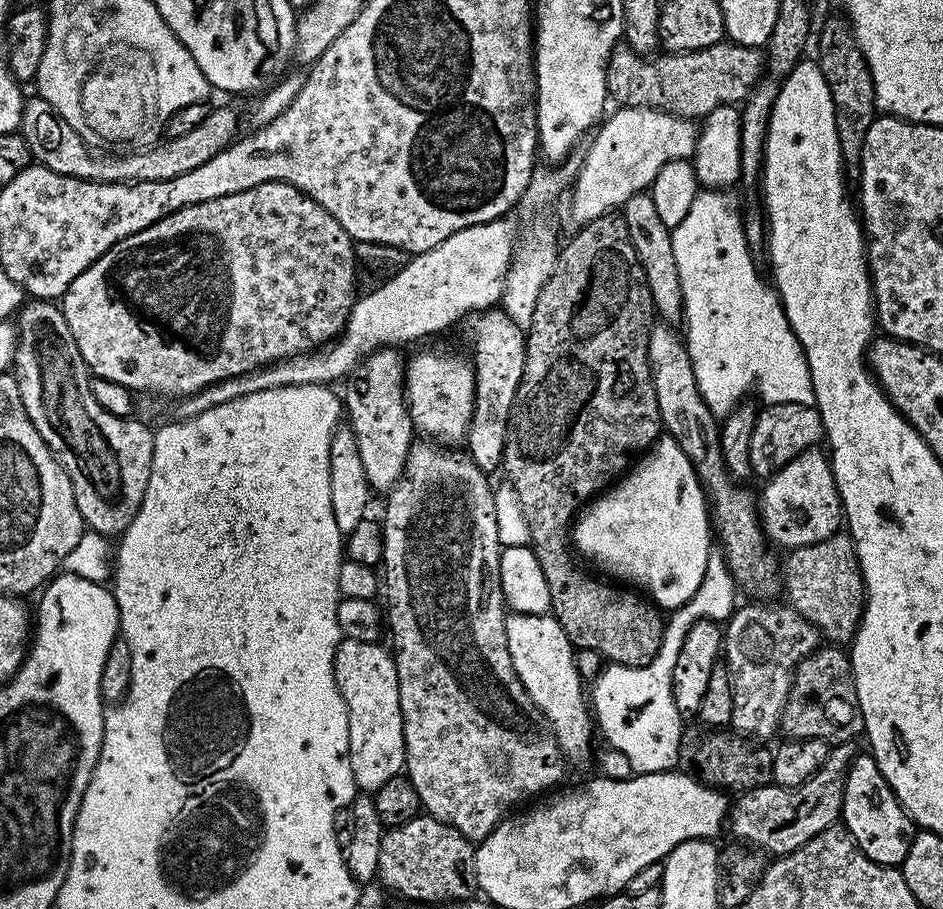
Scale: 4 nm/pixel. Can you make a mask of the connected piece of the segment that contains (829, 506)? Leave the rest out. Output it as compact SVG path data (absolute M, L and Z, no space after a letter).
M819 447L808 449L807 452L798 454L785 468L774 473L767 481L768 484L758 492L758 511L760 524L764 528L764 535L773 545L776 544L783 550L801 548L822 542L826 538L836 535L842 528L842 505L840 492L836 489L836 476L827 455L820 453Z

